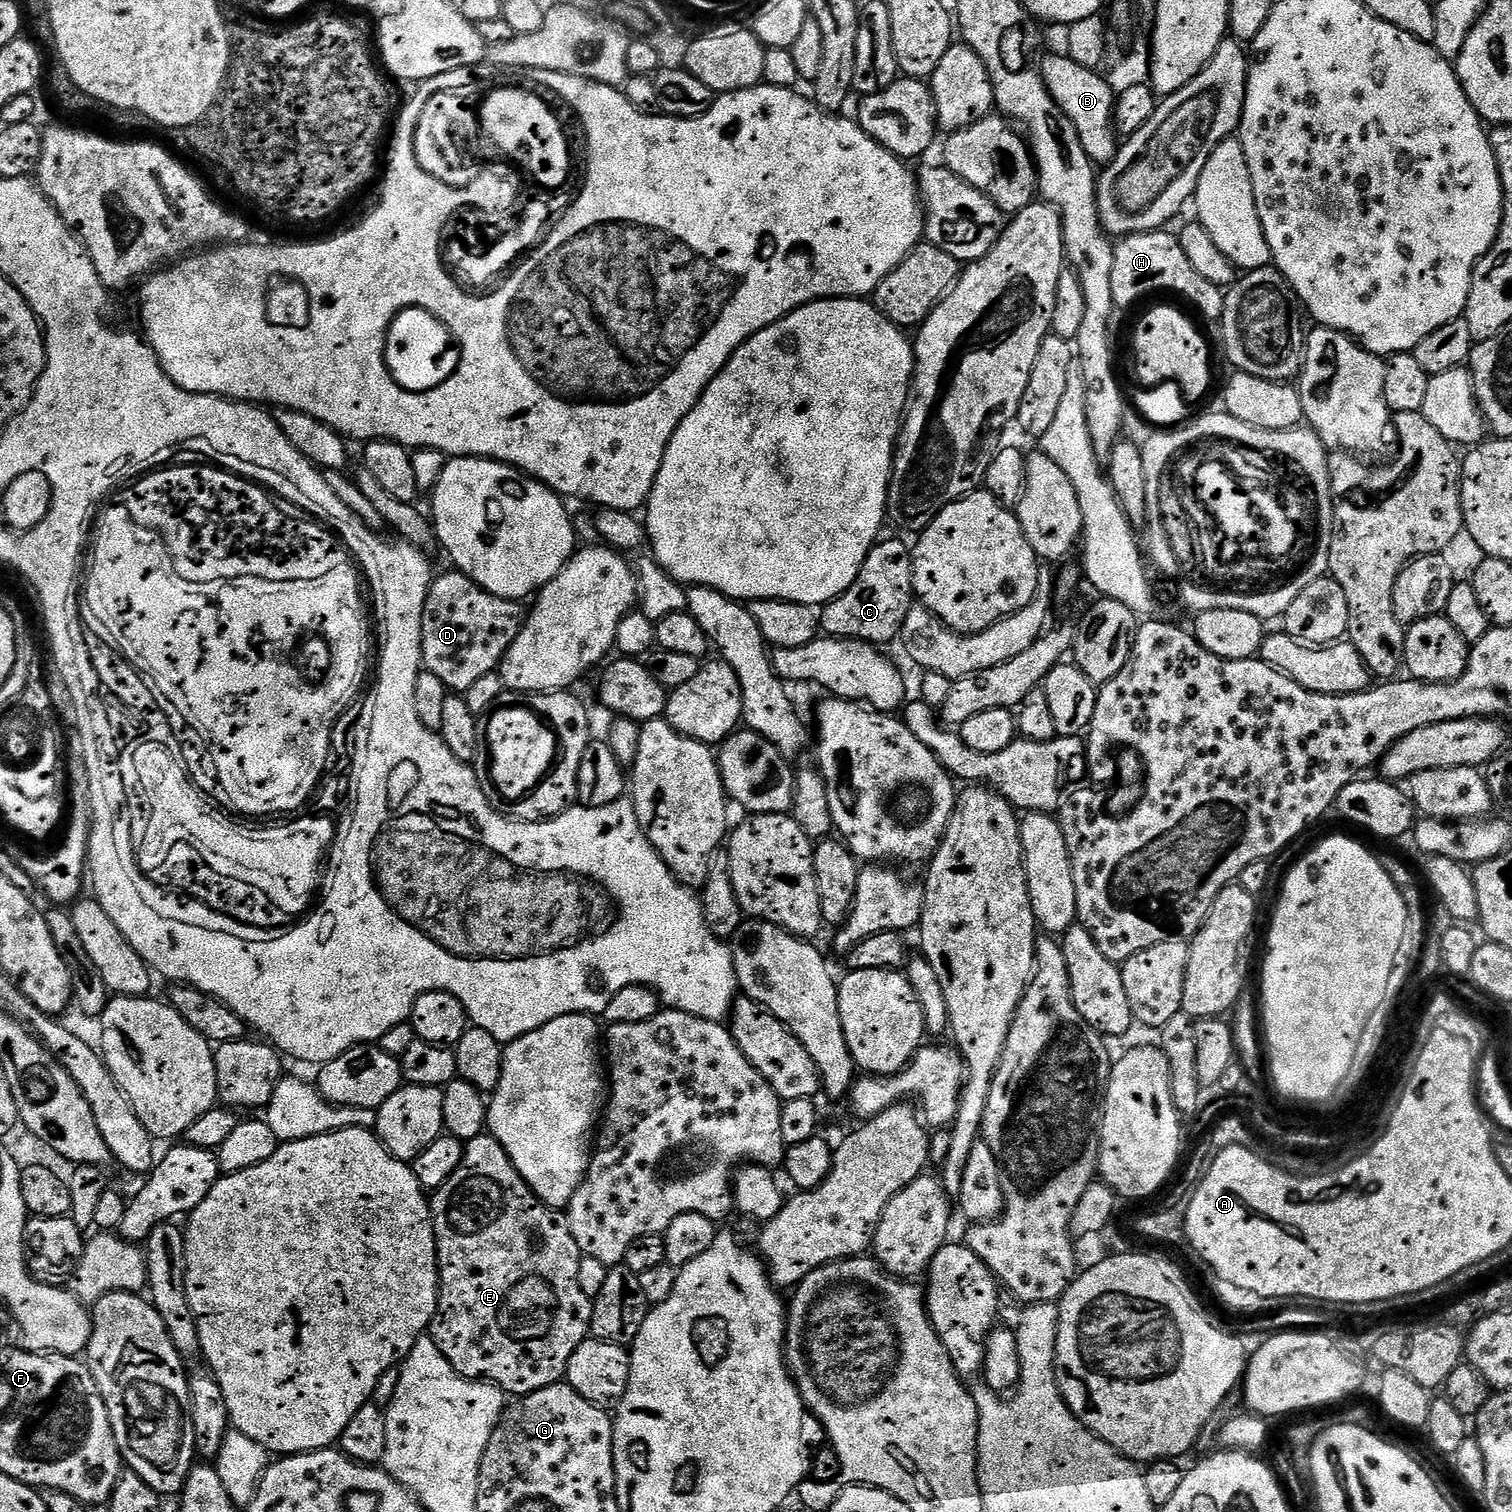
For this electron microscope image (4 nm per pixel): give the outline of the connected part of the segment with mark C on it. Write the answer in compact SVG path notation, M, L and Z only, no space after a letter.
M881 539L872 545L868 552L866 562L854 578L854 582L848 589L829 600L819 609L820 630L825 637L838 640L862 640L865 644L873 646L885 646L891 640L895 641L902 630L902 622L906 622L906 614L910 614L914 603L912 591L912 548L904 545L900 540Z

